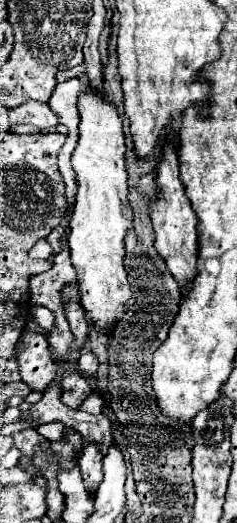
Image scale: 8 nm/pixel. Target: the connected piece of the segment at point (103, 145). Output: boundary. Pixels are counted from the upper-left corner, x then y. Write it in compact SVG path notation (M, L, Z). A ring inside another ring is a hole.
M87 87L79 97L77 107L81 115L79 143L71 157L77 173L77 195L67 241L71 261L77 269L81 305L95 327L109 331L123 317L125 303L131 297L127 271L123 267L123 239L133 223L133 211L127 201L125 133L117 109L105 99L105 95L93 95Z

